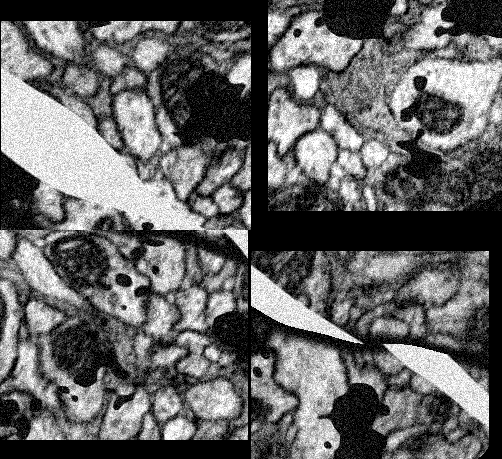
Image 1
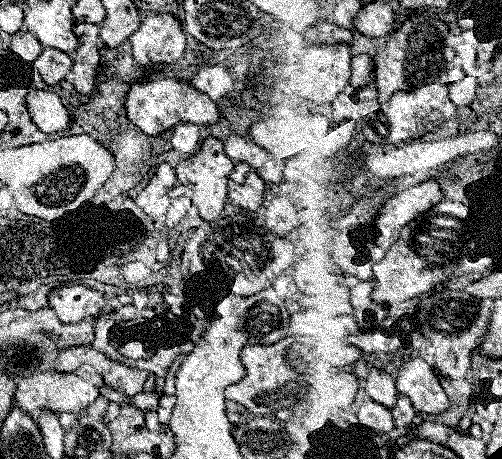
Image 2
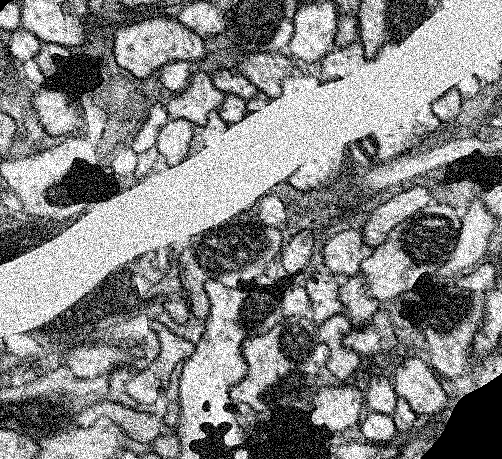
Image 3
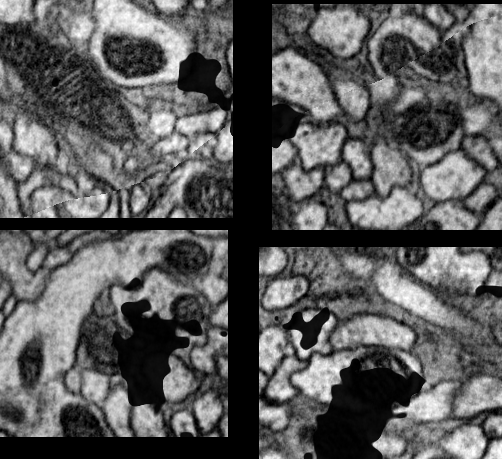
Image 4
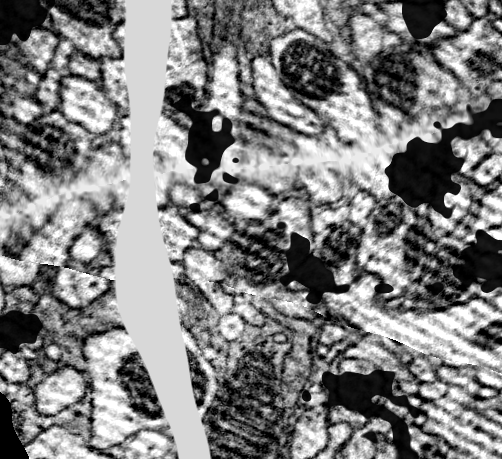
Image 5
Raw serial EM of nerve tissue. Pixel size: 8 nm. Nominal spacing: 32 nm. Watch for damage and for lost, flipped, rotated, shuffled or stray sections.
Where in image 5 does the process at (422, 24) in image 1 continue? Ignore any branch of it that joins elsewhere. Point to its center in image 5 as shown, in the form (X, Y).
(58, 389)

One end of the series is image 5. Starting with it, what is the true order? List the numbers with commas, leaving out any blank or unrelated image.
5, 4, 2, 3, 1

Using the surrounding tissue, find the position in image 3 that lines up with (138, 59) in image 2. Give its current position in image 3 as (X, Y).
(123, 3)

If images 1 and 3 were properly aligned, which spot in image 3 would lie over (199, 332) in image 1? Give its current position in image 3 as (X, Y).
(324, 322)

